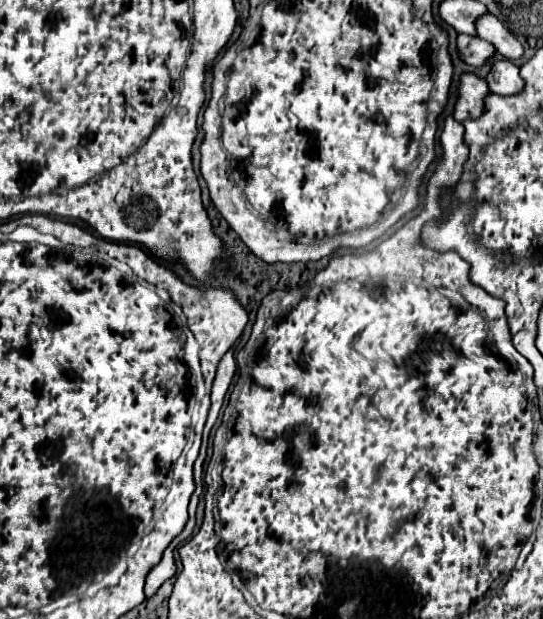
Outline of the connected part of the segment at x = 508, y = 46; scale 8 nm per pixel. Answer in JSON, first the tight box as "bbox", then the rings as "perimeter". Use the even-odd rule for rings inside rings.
{"bbox":[477,15,525,59],"perimeter":[[[483,15],[477,21],[477,33],[481,39],[489,41],[495,45],[495,49],[505,57],[505,59],[521,59],[525,49],[517,41],[517,37],[495,17],[495,15]]]}

